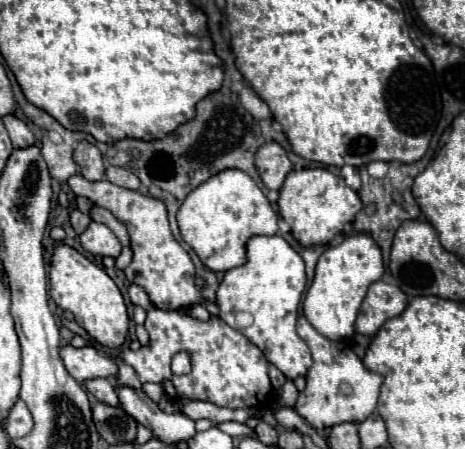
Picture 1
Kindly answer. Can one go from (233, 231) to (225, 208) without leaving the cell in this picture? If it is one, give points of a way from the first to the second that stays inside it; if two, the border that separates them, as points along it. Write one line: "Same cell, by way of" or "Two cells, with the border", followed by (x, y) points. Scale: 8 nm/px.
Same cell, by way of (222, 216)

